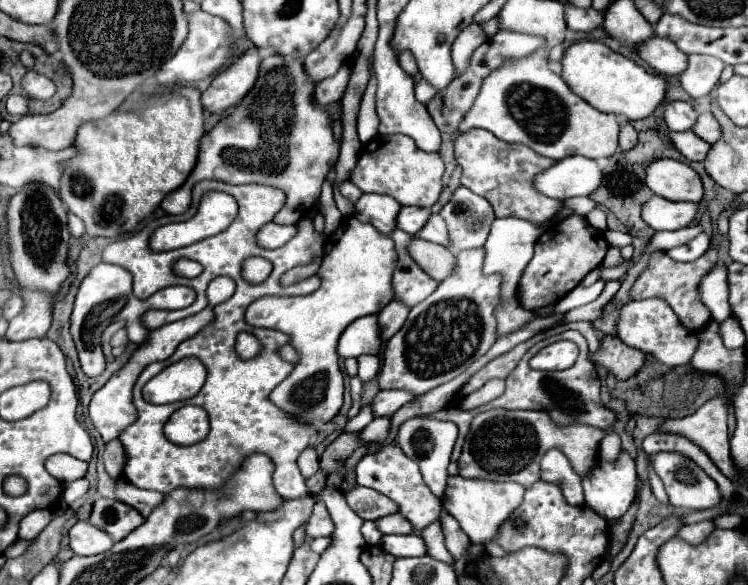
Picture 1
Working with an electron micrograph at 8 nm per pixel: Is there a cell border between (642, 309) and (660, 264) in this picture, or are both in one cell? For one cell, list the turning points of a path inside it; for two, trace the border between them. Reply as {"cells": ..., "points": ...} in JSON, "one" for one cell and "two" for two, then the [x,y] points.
{"cells":"two","points":[[629,300],[662,298],[665,302],[669,303],[681,324],[686,329],[689,329],[689,332],[696,334]]}

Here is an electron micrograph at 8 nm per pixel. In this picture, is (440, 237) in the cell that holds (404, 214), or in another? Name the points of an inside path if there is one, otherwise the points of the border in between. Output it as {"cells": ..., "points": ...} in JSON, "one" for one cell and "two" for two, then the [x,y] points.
{"cells":"two","points":[[414,235],[417,234],[417,232],[420,232],[421,228],[424,228],[424,225],[427,223],[427,220],[429,219],[429,216],[432,214]]}

